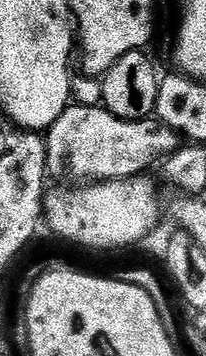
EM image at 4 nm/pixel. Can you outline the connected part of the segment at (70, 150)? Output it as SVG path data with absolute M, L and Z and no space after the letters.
M74 104L67 108L64 114L60 114L58 121L45 133L44 139L46 141L46 171L51 177L59 176L60 179L66 180L62 182L101 182L103 180L129 180L131 178L138 178L143 175L142 172L145 168L150 168L154 163L165 161L167 156L171 156L174 152L178 151L180 147L180 137L178 133L173 132L169 126L162 123L157 118L147 118L145 120L121 120L111 114L107 108L97 107L89 108L83 104Z

